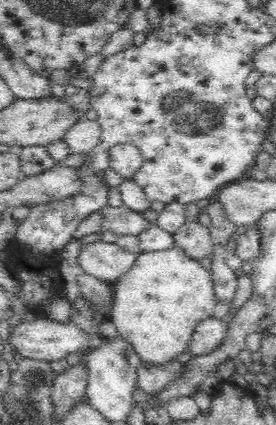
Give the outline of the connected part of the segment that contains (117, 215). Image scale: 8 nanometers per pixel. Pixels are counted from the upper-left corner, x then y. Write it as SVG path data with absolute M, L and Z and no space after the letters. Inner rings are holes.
M107 205L100 210L103 214L101 231L110 231L120 236L139 237L144 230L157 226L157 221L148 221L142 213L130 210L122 205L111 207Z

